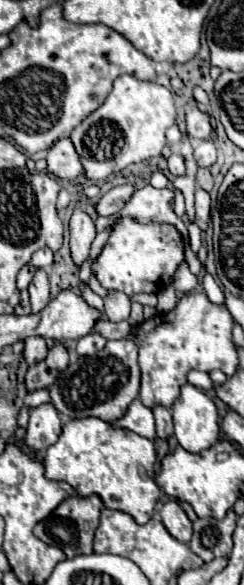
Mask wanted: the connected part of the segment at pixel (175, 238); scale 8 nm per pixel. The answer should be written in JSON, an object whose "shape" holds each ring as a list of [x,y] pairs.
{"shape":[[[122,218],[110,232],[102,254],[92,262],[92,272],[106,290],[120,290],[126,296],[134,296],[164,290],[182,262],[182,238],[172,224],[138,224],[130,218]]]}

